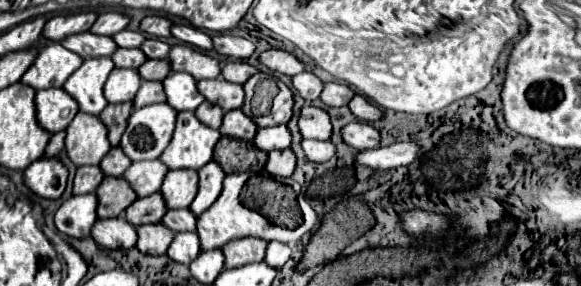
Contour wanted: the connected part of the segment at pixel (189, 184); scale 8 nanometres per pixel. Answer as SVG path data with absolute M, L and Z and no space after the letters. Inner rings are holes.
M170 170L160 188L168 208L188 208L198 194L196 170Z

